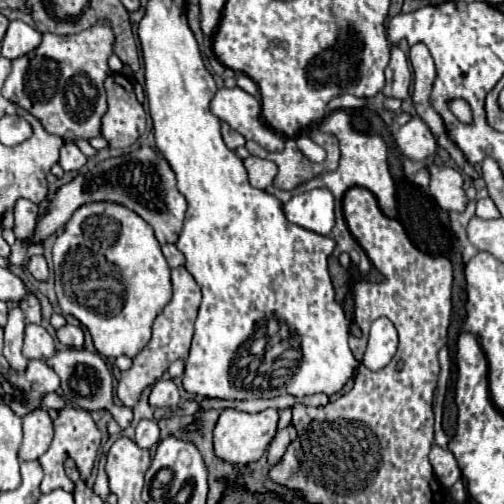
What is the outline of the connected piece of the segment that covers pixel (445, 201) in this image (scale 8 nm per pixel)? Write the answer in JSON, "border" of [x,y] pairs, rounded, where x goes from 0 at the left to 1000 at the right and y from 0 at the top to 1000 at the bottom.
{"border":[[[851,325],[843,329],[855,361],[851,361],[851,385],[867,397],[867,405],[879,417],[923,417],[927,393],[919,381],[919,345],[891,329],[867,329]]]}

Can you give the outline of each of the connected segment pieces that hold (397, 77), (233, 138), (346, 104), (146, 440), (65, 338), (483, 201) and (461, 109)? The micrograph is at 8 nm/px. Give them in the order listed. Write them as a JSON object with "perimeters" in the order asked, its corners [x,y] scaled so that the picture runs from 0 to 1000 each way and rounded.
{"perimeters":[[[[796,95],[776,99],[776,123],[764,139],[764,151],[768,151],[768,163],[764,163],[760,187],[776,190],[776,194],[804,198],[812,190],[815,143],[812,143],[808,111],[804,111],[804,103],[796,103]]],[[[446,242],[438,246],[438,266],[442,266],[446,286],[450,286],[458,298],[466,298],[466,294],[474,294],[474,290],[482,290],[482,286],[486,286],[486,274],[482,274],[474,262],[458,258]]],[[[681,187],[681,190],[669,190],[669,194],[661,194],[657,202],[653,202],[653,218],[692,218],[692,214],[720,214],[720,210],[728,210],[732,202],[728,198],[720,198],[720,194],[704,194],[700,187]]],[[[280,833],[272,841],[272,865],[268,865],[268,877],[280,885],[280,889],[300,889],[315,877],[315,849],[312,849],[312,837],[308,833]]],[[[133,643],[125,651],[113,655],[113,671],[121,683],[137,687],[137,690],[165,690],[165,655],[157,647],[145,647],[145,643]]],[[[950,393],[950,397],[946,397],[946,417],[942,417],[942,425],[946,425],[950,433],[986,433],[986,429],[990,429],[990,417],[986,417],[986,409],[978,405],[974,393]]],[[[899,198],[895,202],[895,222],[915,238],[915,242],[935,242],[935,214],[919,198]]]]}

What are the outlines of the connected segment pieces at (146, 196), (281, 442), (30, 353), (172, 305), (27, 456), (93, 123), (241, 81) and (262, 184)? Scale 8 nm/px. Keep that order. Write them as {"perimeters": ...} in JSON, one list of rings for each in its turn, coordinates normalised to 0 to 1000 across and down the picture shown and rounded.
{"perimeters":[[[[280,290],[256,306],[232,310],[232,313],[212,313],[192,321],[181,337],[169,337],[165,345],[153,345],[145,357],[113,373],[105,393],[97,397],[97,409],[89,413],[85,425],[77,425],[69,456],[62,472],[50,472],[46,484],[85,484],[97,468],[113,464],[121,448],[129,448],[141,433],[141,425],[173,405],[173,401],[232,401],[276,425],[308,460],[308,472],[315,484],[347,484],[359,456],[363,456],[363,437],[371,421],[371,397],[363,385],[351,377],[351,357],[347,341],[339,337],[335,321],[315,306],[315,298],[300,290]]],[[[565,849],[565,853],[550,857],[550,865],[542,869],[542,877],[534,885],[534,897],[530,897],[534,925],[546,925],[546,921],[558,917],[562,901],[565,901],[565,893],[573,885],[573,877],[577,877],[577,849]]],[[[54,643],[50,647],[50,679],[46,679],[46,706],[50,710],[77,710],[89,714],[105,706],[109,679],[97,667],[97,659],[77,643]]],[[[347,534],[339,538],[339,563],[343,563],[343,591],[323,611],[323,619],[308,631],[304,667],[296,683],[264,710],[264,726],[240,738],[240,754],[232,762],[232,786],[252,810],[268,810],[268,802],[280,790],[280,778],[292,766],[308,762],[331,738],[335,722],[343,722],[347,714],[367,714],[375,706],[383,643],[387,643],[395,599],[399,599],[399,571],[375,540],[347,540]]],[[[77,810],[46,825],[46,877],[38,885],[38,913],[77,913],[93,897],[105,869],[105,837],[93,813]]],[[[196,40],[177,60],[145,71],[85,67],[81,87],[26,119],[26,139],[6,167],[6,190],[73,230],[85,254],[125,278],[196,270],[200,230],[212,218],[204,159],[216,147],[212,119],[224,107],[228,63],[216,40]]],[[[474,147],[474,155],[470,155],[470,171],[478,175],[478,179],[486,179],[490,187],[498,183],[506,194],[514,194],[514,175],[510,175],[510,167],[494,155],[494,151],[486,151],[486,147]]],[[[494,310],[494,313],[482,317],[482,325],[486,325],[486,337],[494,345],[494,361],[506,373],[526,377],[530,369],[538,369],[538,361],[542,361],[542,353],[550,345],[550,329],[538,317]]]]}

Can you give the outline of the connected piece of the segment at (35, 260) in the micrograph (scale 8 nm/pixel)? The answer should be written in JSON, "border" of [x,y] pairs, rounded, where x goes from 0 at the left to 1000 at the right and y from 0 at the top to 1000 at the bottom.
{"border":[[[62,508],[54,520],[58,540],[65,544],[65,552],[89,560],[97,552],[97,532],[93,532],[93,516],[85,508]]]}

